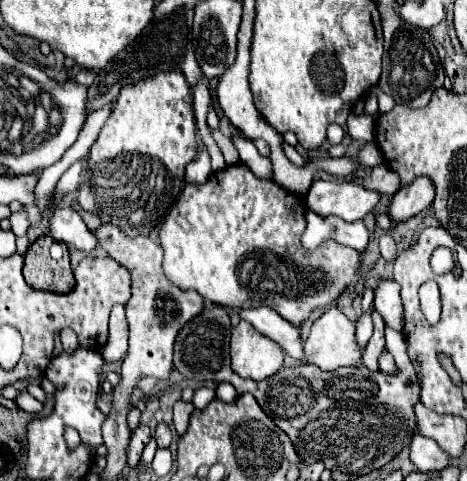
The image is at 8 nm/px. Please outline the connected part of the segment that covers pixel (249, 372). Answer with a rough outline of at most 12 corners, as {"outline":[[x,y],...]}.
{"outline":[[246,320],[232,328],[232,370],[250,380],[276,374],[284,350]]}

